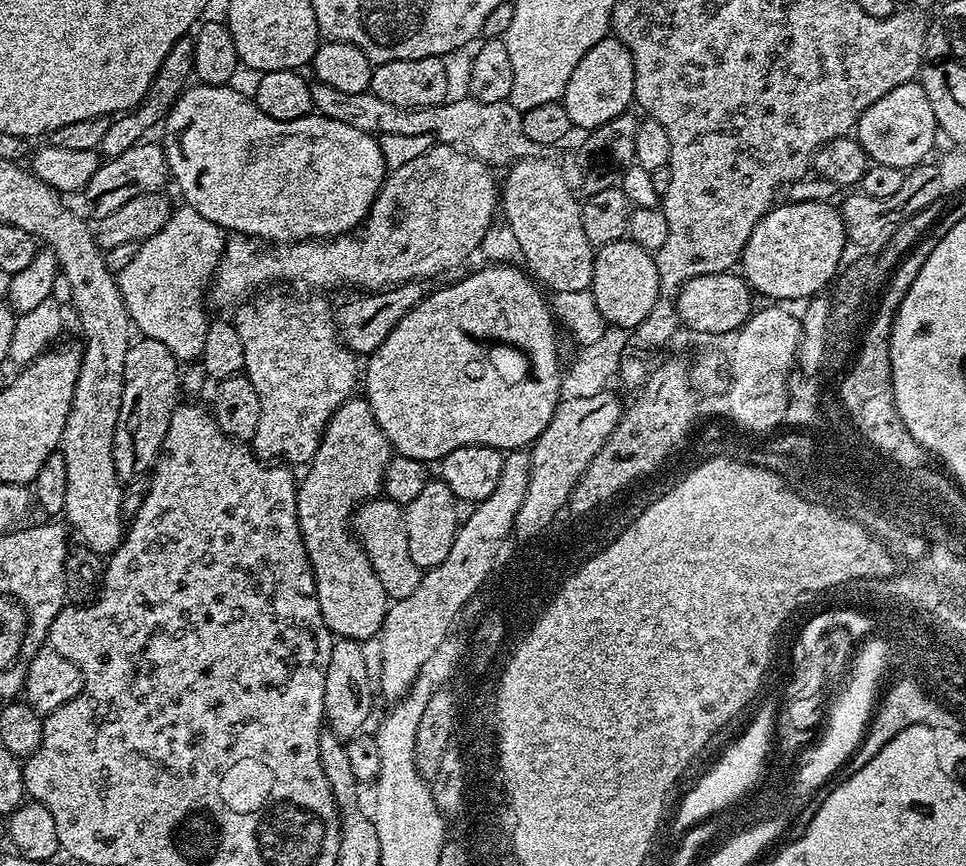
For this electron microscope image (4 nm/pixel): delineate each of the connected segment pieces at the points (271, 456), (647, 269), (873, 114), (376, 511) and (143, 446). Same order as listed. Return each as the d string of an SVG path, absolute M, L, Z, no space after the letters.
M312 294L309 300L300 300L296 312L268 312L264 304L244 302L235 309L234 323L242 337L246 350L243 375L258 393L262 406L262 418L258 418L258 430L250 441L250 447L265 462L283 462L288 466L307 465L314 458L324 435L324 427L347 400L353 399L362 376L361 365L356 365L357 353L340 341L336 330L333 305L323 300L323 295Z
M627 238L595 249L594 278L590 291L594 294L594 302L598 302L598 310L602 310L609 325L617 324L625 330L637 328L660 297L653 253L642 250L642 246Z
M907 80L902 86L894 86L890 94L878 98L878 102L860 115L854 135L871 163L911 170L931 157L928 155L936 144L938 125L934 106L930 106L930 98L926 98L923 86L916 80Z
M387 498L368 500L352 513L350 525L356 539L363 546L364 553L370 558L378 574L378 582L382 582L382 590L386 590L389 601L404 599L414 593L420 582L422 569L410 558L404 508Z
M140 338L129 347L126 354L122 406L118 410L118 422L114 430L114 470L120 481L132 482L128 480L142 475L143 472L147 473L155 464L166 438L166 430L170 426L172 411L176 409L178 397L181 395L180 372L181 365L162 342Z

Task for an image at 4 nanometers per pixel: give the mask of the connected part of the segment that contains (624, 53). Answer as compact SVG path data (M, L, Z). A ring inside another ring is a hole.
M615 38L599 40L586 50L582 62L574 66L574 74L570 74L570 82L566 82L562 97L566 114L570 114L570 122L576 130L591 130L610 122L610 118L629 111L633 100L634 62L630 58L630 50L626 50L623 42Z

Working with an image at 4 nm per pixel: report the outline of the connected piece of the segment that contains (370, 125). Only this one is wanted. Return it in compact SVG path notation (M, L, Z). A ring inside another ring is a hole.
M316 82L312 84L312 107L319 115L346 122L346 126L354 126L354 130L373 134L428 135L439 143L464 149L477 160L496 168L518 160L533 159L540 150L539 145L531 142L522 130L523 113L508 100L486 103L469 96L459 102L435 104L433 108L403 108L382 102L382 98L370 90L346 94L343 90L334 90L334 86Z

